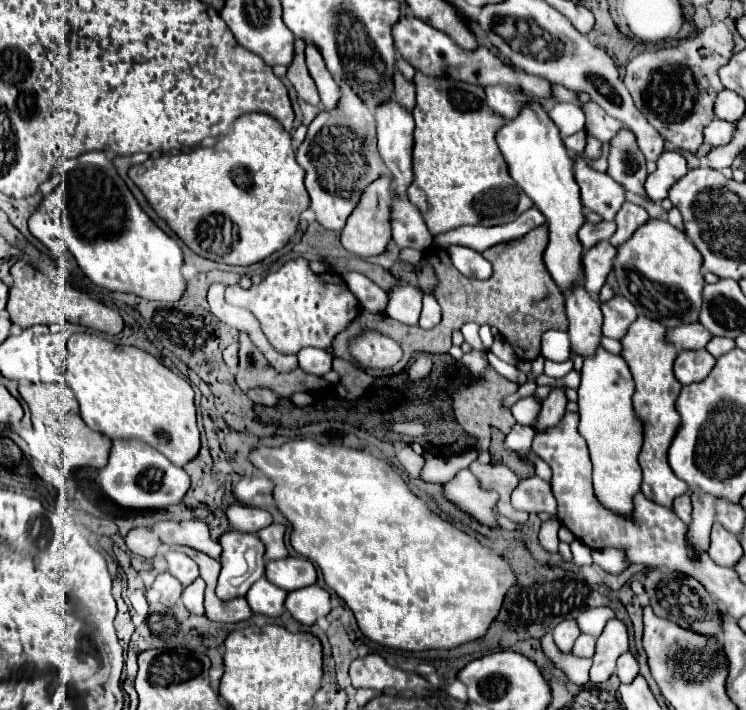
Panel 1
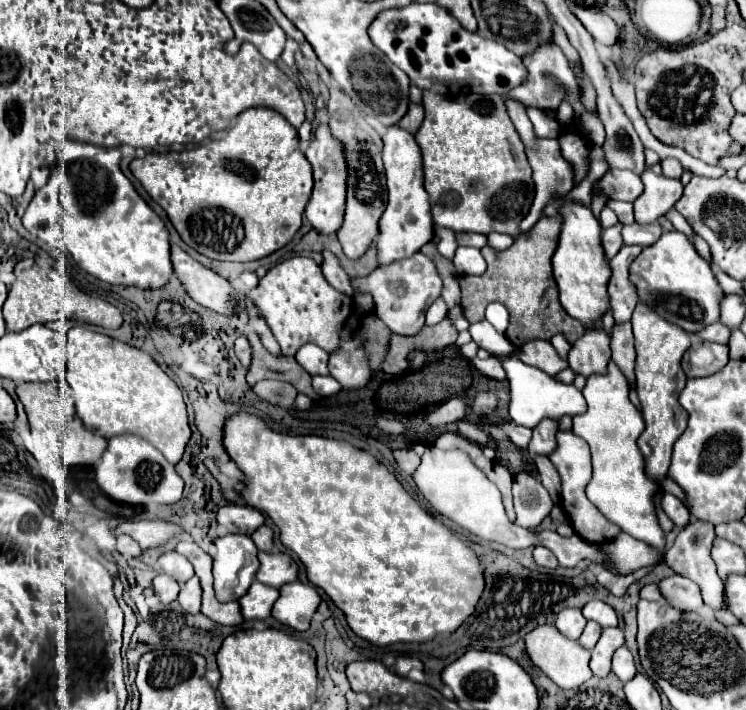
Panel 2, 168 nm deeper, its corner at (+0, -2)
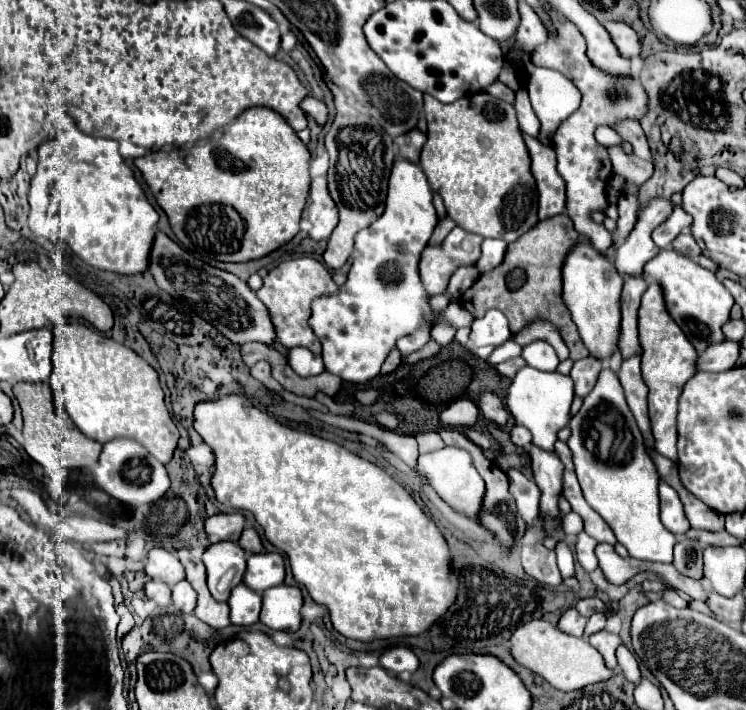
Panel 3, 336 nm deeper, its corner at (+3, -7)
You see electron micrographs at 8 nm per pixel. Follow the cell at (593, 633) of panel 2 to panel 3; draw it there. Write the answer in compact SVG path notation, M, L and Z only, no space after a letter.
M593 614L589 620L587 620L587 628L585 628L585 634L583 634L583 638L589 638L591 634L595 634L595 632L599 632L599 630L603 630L605 628L605 614Z

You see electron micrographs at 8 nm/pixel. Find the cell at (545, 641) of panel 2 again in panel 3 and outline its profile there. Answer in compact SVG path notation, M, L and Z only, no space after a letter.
M531 620L529 624L517 628L511 636L511 644L511 654L521 666L539 674L543 680L547 680L553 688L561 692L581 690L589 684L603 682L613 676L613 670L605 668L601 654L593 646L589 646L585 638L563 634L545 620Z

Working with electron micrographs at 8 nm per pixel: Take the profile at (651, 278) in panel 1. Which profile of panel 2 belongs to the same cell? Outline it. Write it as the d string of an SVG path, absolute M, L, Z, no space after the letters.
M680 231L664 233L652 247L646 247L634 259L630 275L642 303L648 303L648 307L652 307L658 315L692 335L720 319L720 299L724 297L724 291L718 285L710 265Z

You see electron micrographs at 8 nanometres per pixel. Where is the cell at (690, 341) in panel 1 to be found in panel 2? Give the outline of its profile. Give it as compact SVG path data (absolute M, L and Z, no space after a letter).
M714 323L710 327L706 327L702 333L698 333L704 341L714 341L714 343L728 343L730 339L730 327L726 327L724 323Z

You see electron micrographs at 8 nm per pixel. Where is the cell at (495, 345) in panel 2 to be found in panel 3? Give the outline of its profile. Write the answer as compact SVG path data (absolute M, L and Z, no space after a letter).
M395 156L385 212L371 226L361 230L355 238L353 266L347 282L337 294L317 298L313 302L311 328L323 344L325 370L339 376L343 382L363 386L373 380L395 340L411 334L425 316L431 322L447 320L457 328L469 328L473 316L459 304L449 304L445 312L433 316L427 294L417 274L417 262L437 226L437 212L433 208L433 192L419 164Z

